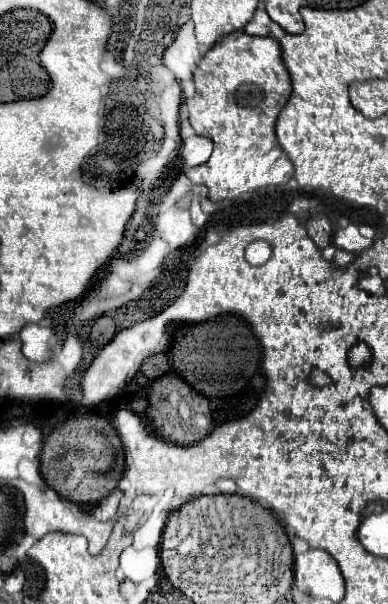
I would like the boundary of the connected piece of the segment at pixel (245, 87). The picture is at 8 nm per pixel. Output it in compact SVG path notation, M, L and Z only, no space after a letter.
M233 31L217 41L201 59L195 71L195 95L187 101L189 123L197 135L213 141L213 153L209 161L187 169L187 177L195 185L205 185L211 201L235 199L247 191L255 191L269 185L287 183L293 177L293 163L281 151L275 137L275 121L283 105L291 95L291 79L281 61L281 47L271 37L253 37L245 31Z

